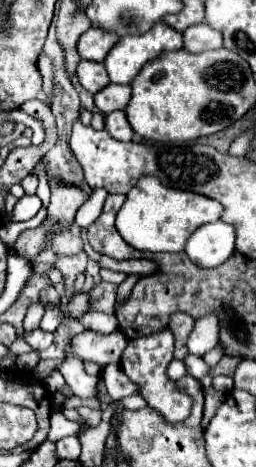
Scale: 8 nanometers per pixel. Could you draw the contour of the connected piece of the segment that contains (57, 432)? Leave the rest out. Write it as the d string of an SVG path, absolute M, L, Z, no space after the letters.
M62 412L52 414L50 422L52 422L52 428L50 428L48 438L52 438L52 442L58 442L58 440L64 438L64 436L78 436L80 430L82 430L82 424L80 424L80 422L68 420Z

